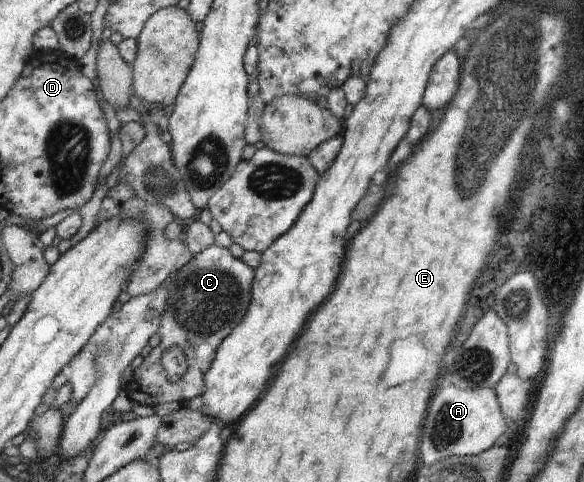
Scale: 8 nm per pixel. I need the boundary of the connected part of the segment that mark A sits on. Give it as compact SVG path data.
M455 386L441 388L433 402L429 402L429 418L421 432L421 462L433 466L449 456L477 456L491 448L493 442L505 432L507 421L503 418L493 389L459 390Z

